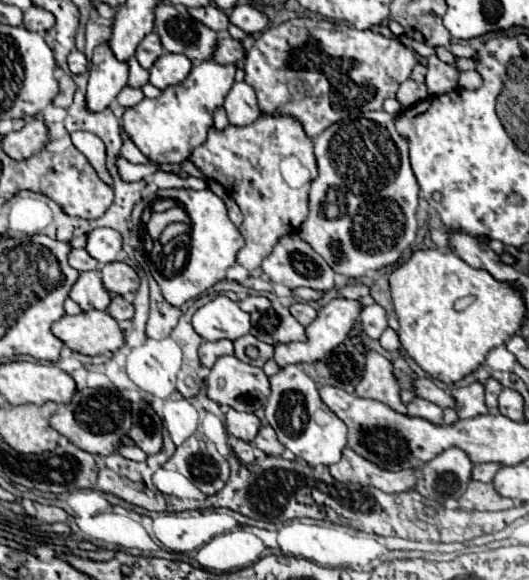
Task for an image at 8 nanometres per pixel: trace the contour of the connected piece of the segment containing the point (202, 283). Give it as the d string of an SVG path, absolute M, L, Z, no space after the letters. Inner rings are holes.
M165 189L165 191L157 191L157 197L161 199L173 199L177 203L183 205L183 209L187 211L189 219L191 219L191 241L189 241L189 259L183 265L181 271L173 269L173 261L171 259L163 259L163 253L159 249L147 251L149 259L149 271L153 275L153 279L157 281L165 301L169 301L171 305L183 305L189 299L197 299L201 293L205 293L209 287L213 287L215 283L225 279L225 271L235 265L235 257L237 251L245 245L245 241L241 239L241 233L237 231L237 227L229 221L227 217L227 207L225 203L209 189L203 191L189 191L189 189Z

